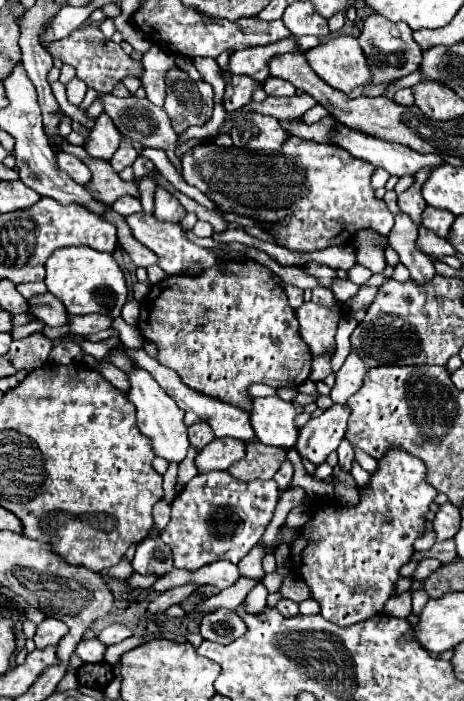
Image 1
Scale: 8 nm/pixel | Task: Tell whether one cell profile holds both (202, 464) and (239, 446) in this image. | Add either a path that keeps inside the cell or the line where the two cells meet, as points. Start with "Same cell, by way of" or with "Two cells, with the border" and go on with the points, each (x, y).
Same cell, by way of (219, 464)

